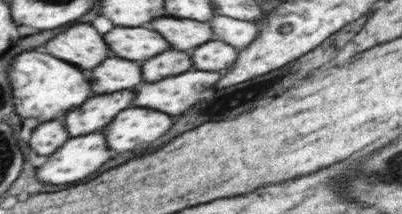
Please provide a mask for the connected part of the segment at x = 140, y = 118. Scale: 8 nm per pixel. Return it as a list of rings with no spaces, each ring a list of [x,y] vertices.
[[[129,108],[117,122],[109,124],[105,136],[109,138],[109,148],[117,152],[127,150],[147,150],[173,126],[173,118],[159,110],[149,108]]]

